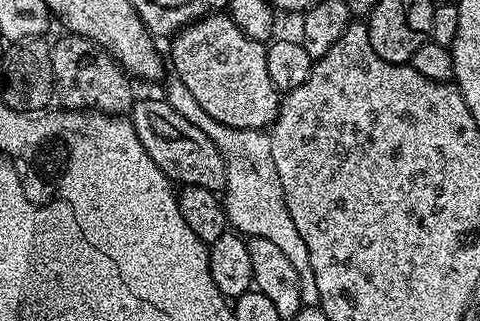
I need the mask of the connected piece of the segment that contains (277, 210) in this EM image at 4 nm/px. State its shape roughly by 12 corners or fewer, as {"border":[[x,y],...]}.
{"border":[[201,127],[227,164],[229,227],[275,244],[317,305],[308,246],[292,222],[270,132]]}

